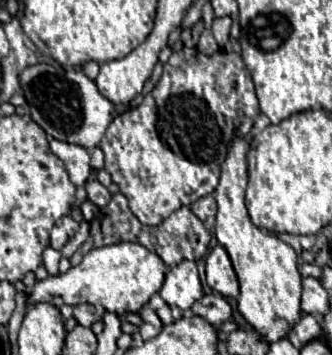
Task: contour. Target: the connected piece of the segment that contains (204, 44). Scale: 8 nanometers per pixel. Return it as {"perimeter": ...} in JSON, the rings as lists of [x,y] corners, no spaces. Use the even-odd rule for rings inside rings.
{"perimeter":[[[203,30],[201,38],[199,38],[197,48],[199,48],[203,54],[207,54],[207,56],[211,56],[211,54],[219,52],[219,46],[217,46],[217,42],[215,42],[215,38],[213,38],[211,30]]]}

